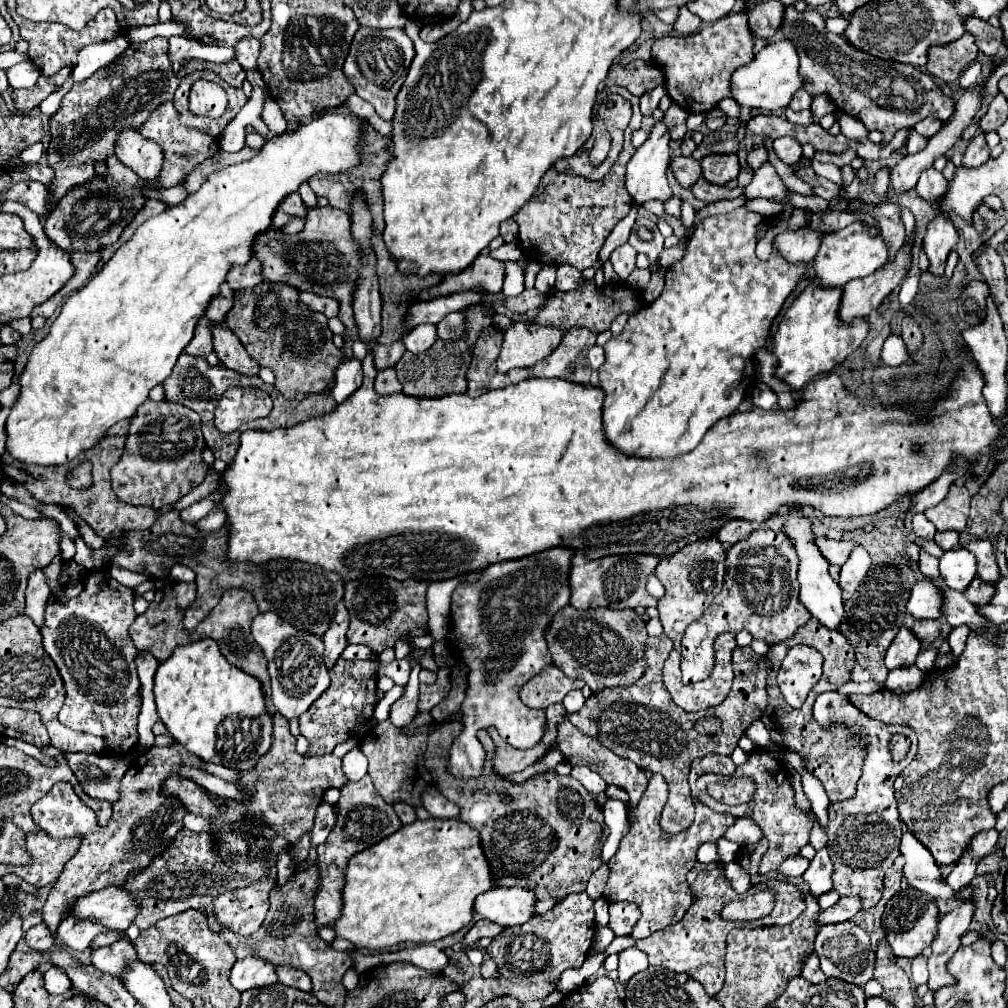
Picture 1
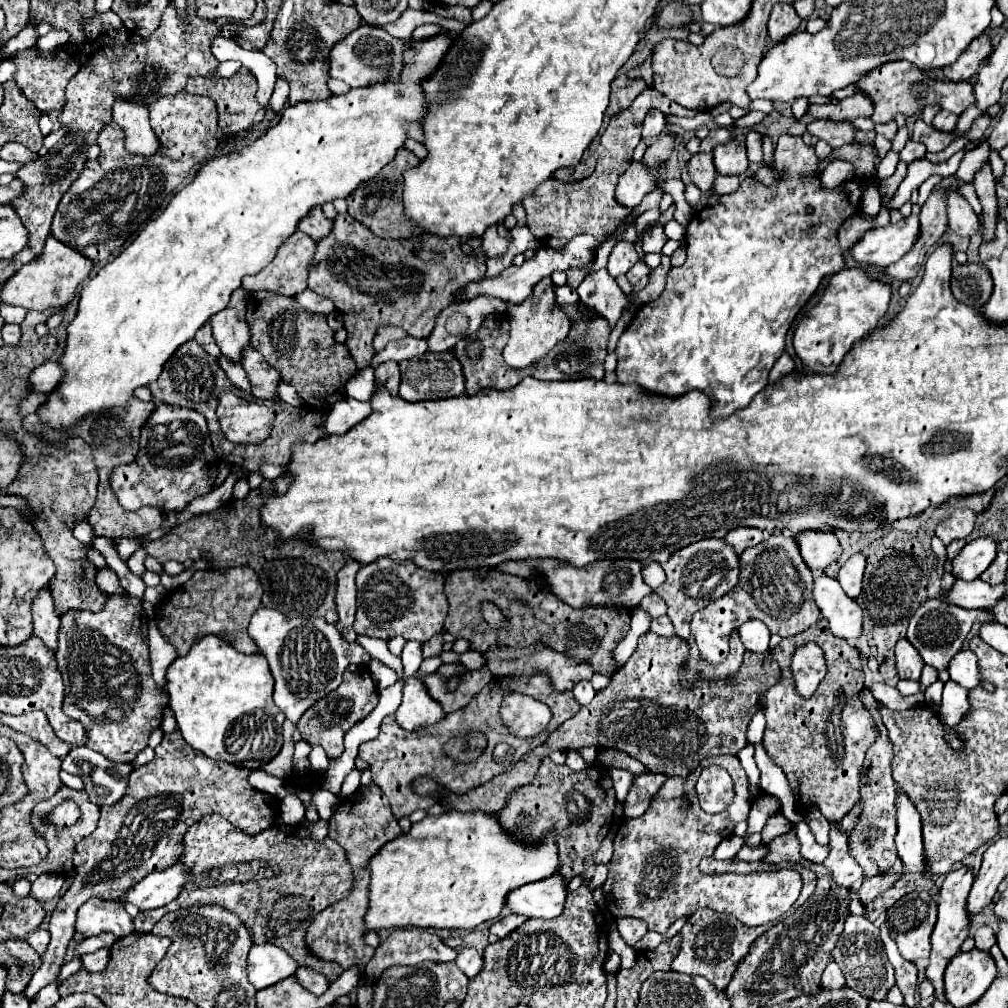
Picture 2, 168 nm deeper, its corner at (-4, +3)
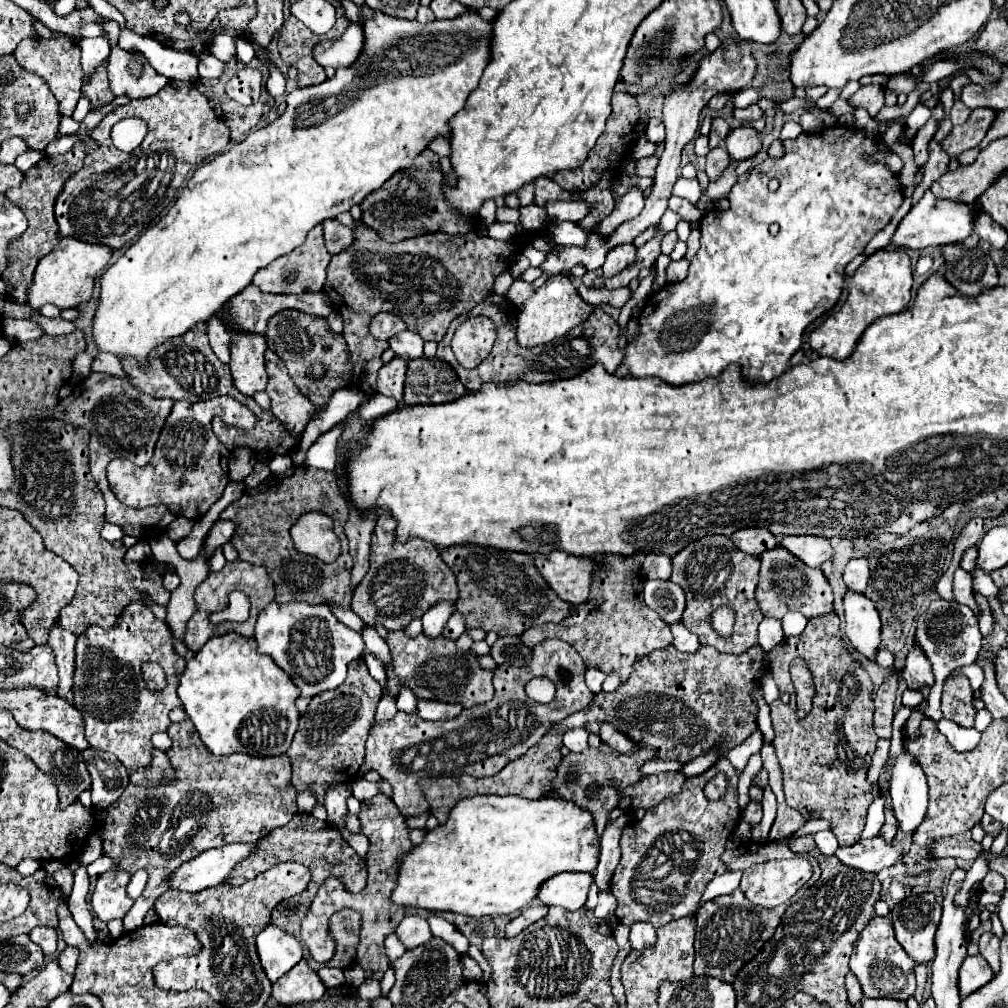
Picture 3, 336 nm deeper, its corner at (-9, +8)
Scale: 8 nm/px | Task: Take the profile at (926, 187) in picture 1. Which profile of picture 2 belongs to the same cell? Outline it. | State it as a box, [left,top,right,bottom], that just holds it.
[947,191,979,237]

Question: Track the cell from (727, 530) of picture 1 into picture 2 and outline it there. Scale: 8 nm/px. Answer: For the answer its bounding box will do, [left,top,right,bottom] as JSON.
[725,527,763,553]

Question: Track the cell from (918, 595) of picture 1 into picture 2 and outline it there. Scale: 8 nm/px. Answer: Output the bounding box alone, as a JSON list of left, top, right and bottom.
[939,579,1007,609]

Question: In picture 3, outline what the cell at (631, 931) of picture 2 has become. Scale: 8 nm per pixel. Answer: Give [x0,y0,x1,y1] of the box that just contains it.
[630,924,656,952]

